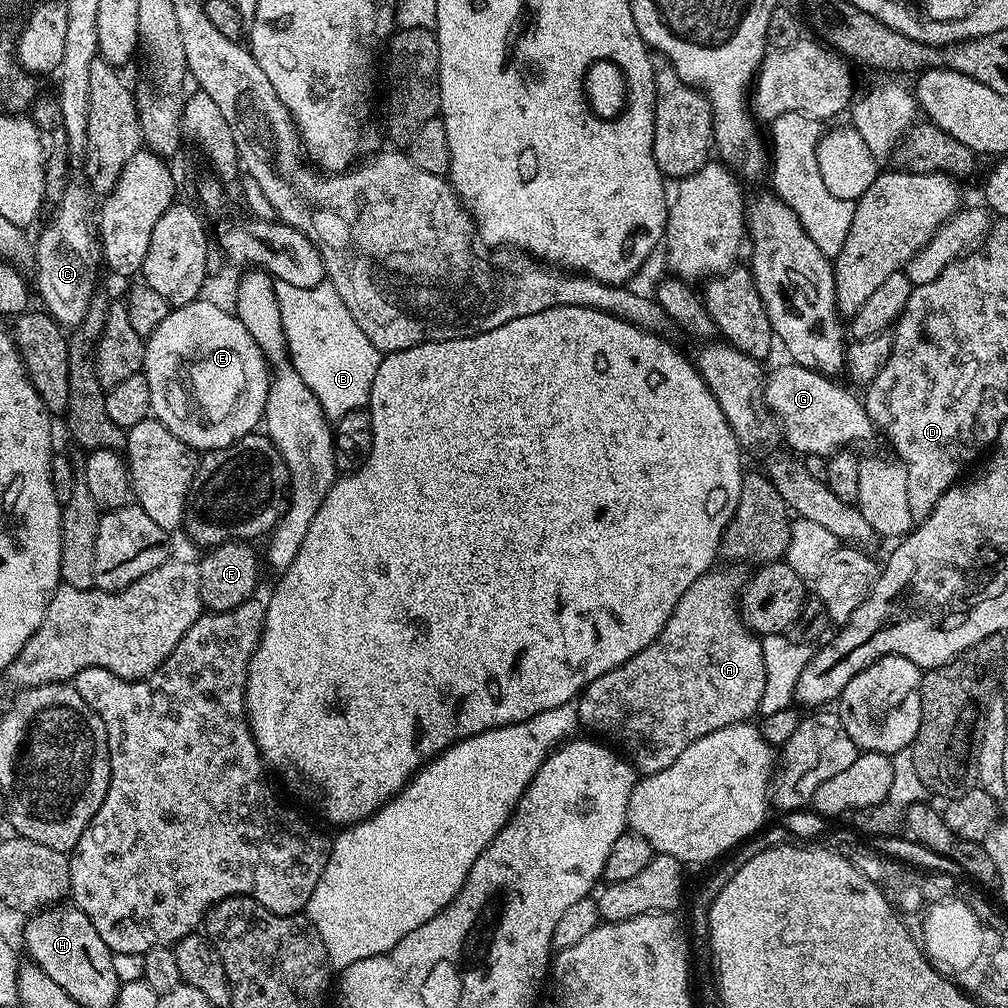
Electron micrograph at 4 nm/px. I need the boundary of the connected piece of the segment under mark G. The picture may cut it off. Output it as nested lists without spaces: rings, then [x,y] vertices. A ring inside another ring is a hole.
[[[784,362],[781,368],[776,368],[773,372],[769,371],[767,373],[766,379],[764,381],[764,401],[768,404],[768,411],[776,417],[776,422],[780,426],[780,431],[782,433],[783,443],[788,443],[790,447],[796,451],[796,454],[818,454],[819,456],[831,456],[841,450],[847,449],[849,446],[856,446],[852,444],[860,444],[863,440],[868,440],[874,433],[874,425],[870,417],[868,417],[867,410],[864,409],[863,399],[859,395],[855,396],[852,392],[847,392],[840,384],[835,384],[837,381],[835,379],[829,378],[820,372],[811,372],[806,366],[801,364],[794,364],[791,362]]]

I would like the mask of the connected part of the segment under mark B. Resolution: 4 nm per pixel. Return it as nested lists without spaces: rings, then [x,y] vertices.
[[[278,280],[275,285],[288,358],[302,382],[318,398],[324,415],[335,422],[346,414],[361,411],[370,398],[382,353],[362,334],[362,326],[354,322],[354,314],[346,310],[346,302],[338,298],[338,290],[332,284],[325,282],[303,288]]]

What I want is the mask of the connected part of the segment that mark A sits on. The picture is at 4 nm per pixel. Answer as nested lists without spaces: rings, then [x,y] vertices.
[[[710,570],[698,578],[698,582],[678,598],[678,606],[674,606],[671,618],[646,650],[602,674],[602,678],[594,678],[594,682],[590,682],[578,697],[581,725],[613,745],[621,744],[616,746],[627,753],[637,773],[644,776],[666,770],[666,766],[670,766],[674,758],[678,758],[678,754],[698,738],[731,724],[751,721],[752,715],[755,717],[759,713],[766,690],[761,637],[747,628],[740,617],[738,593],[742,579],[739,574],[716,571]]]

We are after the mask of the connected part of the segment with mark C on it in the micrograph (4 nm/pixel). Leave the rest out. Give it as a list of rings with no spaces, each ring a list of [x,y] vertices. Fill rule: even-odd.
[[[69,182],[64,194],[55,201],[56,213],[34,240],[34,292],[40,295],[43,311],[53,316],[65,329],[71,330],[82,322],[92,297],[97,295],[96,279],[102,273],[100,241],[94,220],[88,217],[90,192],[83,183]]]

